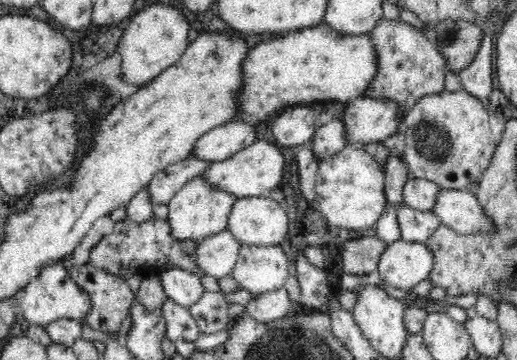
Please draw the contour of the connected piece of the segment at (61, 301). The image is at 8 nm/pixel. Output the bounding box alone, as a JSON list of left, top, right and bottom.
[19,265,90,327]

